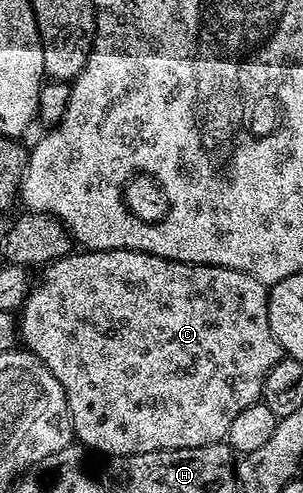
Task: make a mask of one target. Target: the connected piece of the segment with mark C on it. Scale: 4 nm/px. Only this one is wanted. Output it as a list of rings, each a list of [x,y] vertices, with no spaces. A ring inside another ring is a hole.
[[[129,249],[107,251],[73,251],[43,266],[40,282],[31,286],[18,310],[18,337],[23,348],[34,354],[50,371],[66,391],[66,403],[72,420],[75,440],[85,450],[108,453],[109,458],[125,457],[146,451],[162,451],[178,447],[202,447],[215,441],[224,441],[233,454],[243,455],[264,446],[274,431],[276,418],[261,400],[266,375],[280,362],[282,350],[274,331],[262,331],[262,299],[267,298],[269,286],[242,271],[213,265],[191,265],[181,261],[162,259],[158,255],[139,253]]]

